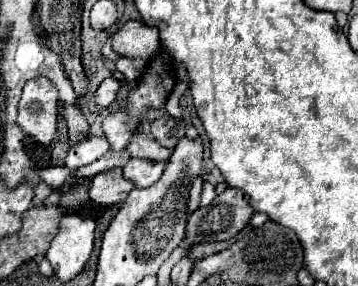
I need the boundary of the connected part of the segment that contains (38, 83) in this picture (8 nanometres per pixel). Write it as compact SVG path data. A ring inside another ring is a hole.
M47 77L27 81L19 101L17 123L41 145L49 145L53 141L57 131L57 89Z

